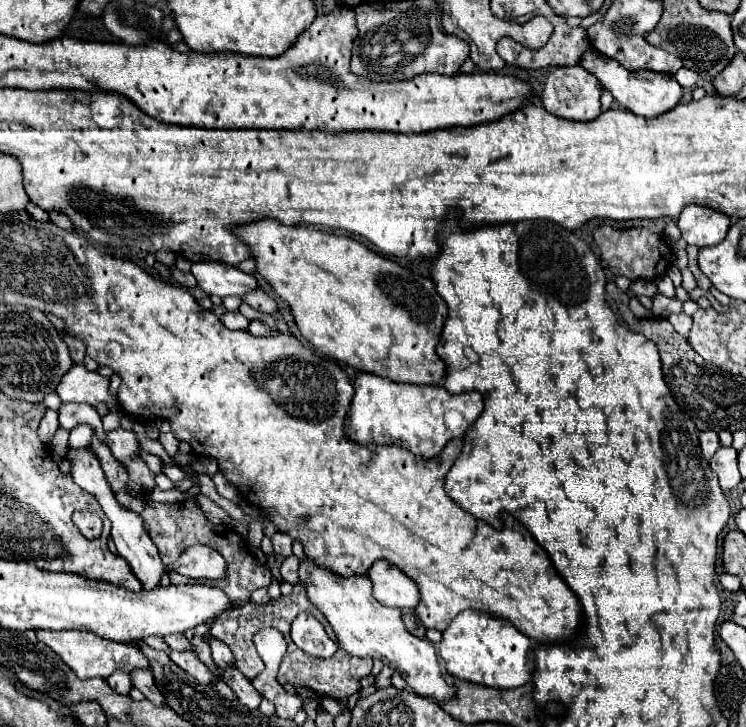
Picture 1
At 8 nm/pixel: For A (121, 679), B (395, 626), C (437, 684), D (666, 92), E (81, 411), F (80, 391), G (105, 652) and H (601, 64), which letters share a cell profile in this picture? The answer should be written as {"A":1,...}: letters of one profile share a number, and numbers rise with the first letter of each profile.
{"A":1,"B":2,"C":2,"D":3,"E":4,"F":5,"G":6,"H":3}

